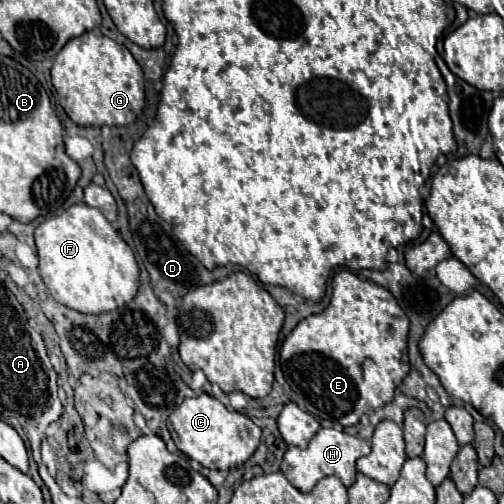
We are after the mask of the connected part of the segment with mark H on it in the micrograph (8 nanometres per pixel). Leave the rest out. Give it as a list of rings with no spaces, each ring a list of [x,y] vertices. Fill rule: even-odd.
[[[320,429],[312,441],[308,443],[306,449],[298,449],[298,447],[288,447],[280,465],[280,471],[286,475],[286,479],[298,487],[300,491],[312,491],[312,487],[326,475],[334,475],[338,477],[346,487],[350,487],[354,483],[356,477],[356,459],[362,455],[370,453],[370,441],[364,441],[360,437],[348,435],[344,431],[336,431],[336,429]]]

